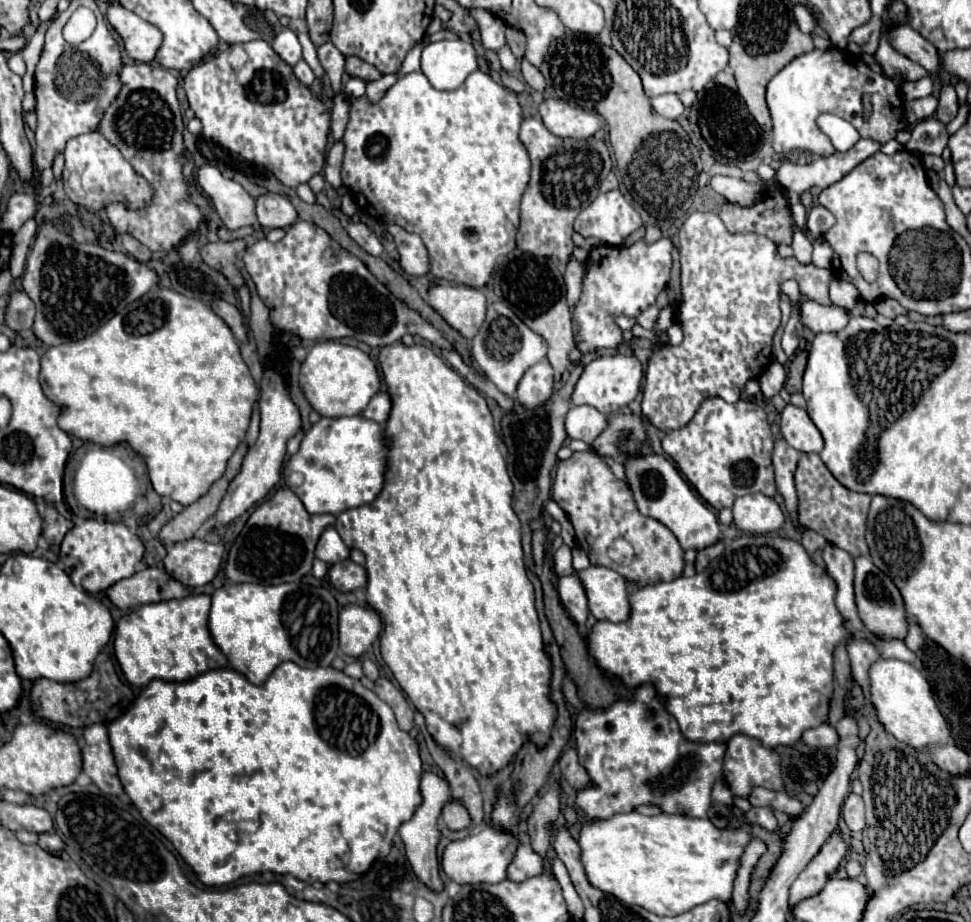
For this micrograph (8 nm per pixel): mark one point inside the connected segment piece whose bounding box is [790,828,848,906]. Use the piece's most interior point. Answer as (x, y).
(825, 863)

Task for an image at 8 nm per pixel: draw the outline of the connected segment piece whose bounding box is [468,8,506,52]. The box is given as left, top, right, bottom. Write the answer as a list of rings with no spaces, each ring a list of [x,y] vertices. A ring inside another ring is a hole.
[[[468,8],[468,14],[478,24],[484,48],[490,48],[490,50],[498,52],[498,48],[502,48],[506,44],[506,38],[504,38],[506,24],[500,18],[496,18],[492,12],[482,10],[482,8]]]

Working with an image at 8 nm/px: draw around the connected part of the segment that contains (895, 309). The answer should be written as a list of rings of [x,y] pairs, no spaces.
[[[882,298],[874,306],[876,306],[878,314],[884,314],[888,318],[896,318],[900,314],[908,314],[908,310],[898,300],[892,300],[892,298]]]

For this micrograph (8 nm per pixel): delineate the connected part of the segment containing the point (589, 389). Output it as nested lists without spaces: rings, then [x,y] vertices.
[[[620,354],[600,356],[584,366],[584,372],[574,386],[570,404],[572,406],[588,404],[598,412],[602,412],[604,416],[608,416],[612,412],[618,412],[622,406],[630,404],[636,398],[636,394],[640,392],[640,380],[642,380],[642,364],[638,362],[636,356],[620,356]]]

